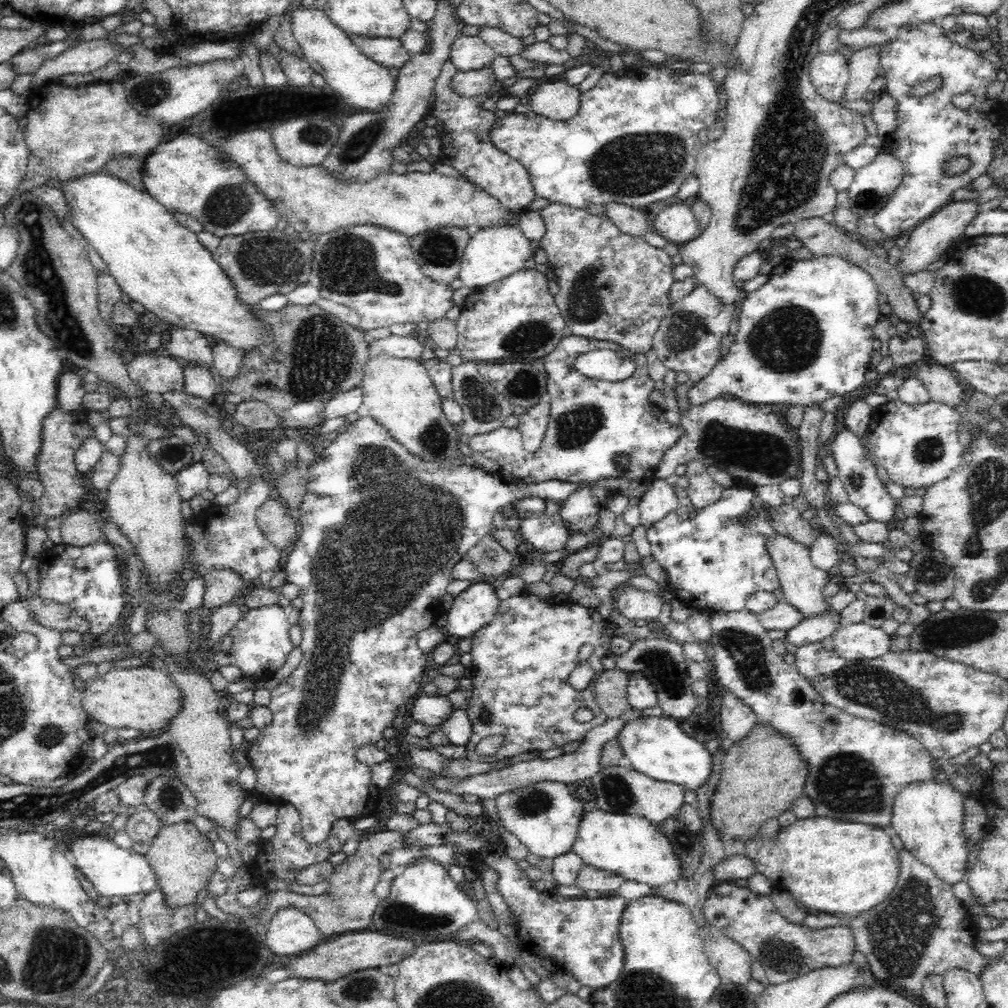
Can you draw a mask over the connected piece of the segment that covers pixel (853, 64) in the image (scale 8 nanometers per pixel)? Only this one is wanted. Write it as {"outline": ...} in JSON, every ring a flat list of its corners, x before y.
{"outline":[[864,50,854,53,849,59,850,80,843,98,848,100,860,99,869,91,872,80,879,76,880,53]]}

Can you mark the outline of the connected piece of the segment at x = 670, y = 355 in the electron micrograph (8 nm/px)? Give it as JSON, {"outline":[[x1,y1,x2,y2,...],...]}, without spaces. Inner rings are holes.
{"outline":[[697,284,689,295,672,303,662,319,653,340,654,354,666,369,686,372,695,385,702,382,722,354,720,340,728,334,732,314,734,305,721,307,704,285]]}

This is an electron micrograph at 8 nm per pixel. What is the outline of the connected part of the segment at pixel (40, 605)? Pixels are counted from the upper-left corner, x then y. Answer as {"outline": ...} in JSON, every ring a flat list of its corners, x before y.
{"outline":[[28,596,26,606,34,612,36,622,44,626,59,631,76,631,80,634,89,632,89,622,68,604,44,601,39,596,38,598]]}

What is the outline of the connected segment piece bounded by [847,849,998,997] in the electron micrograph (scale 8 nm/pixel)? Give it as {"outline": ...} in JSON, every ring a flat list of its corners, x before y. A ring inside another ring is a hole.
{"outline":[[903,849,899,852,900,873,898,882,887,900,876,904,876,907,862,912,847,923,853,928,855,946,866,957,871,970,871,979,891,984,904,989,912,997,922,996,921,976,936,971,940,974,944,969,960,967,983,976,984,972,996,966,998,959,985,956,978,944,981,942,974,916,952,892,952,884,941,880,932,868,922,864,911,852]]}

